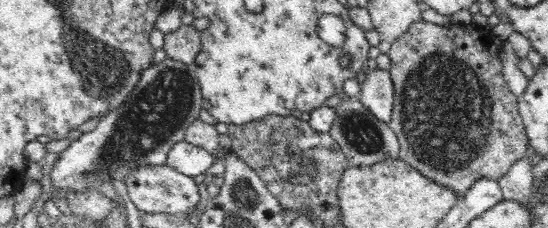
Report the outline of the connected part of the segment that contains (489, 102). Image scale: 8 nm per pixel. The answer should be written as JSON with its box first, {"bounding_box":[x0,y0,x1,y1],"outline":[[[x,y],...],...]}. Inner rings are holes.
{"bounding_box":[387,21,530,200],"outline":[[[418,21],[412,23],[408,27],[408,31],[404,33],[402,38],[392,41],[392,47],[387,52],[391,67],[389,70],[390,78],[393,82],[394,88],[394,105],[391,120],[389,121],[390,128],[395,132],[396,138],[399,140],[401,151],[399,159],[407,163],[409,167],[414,168],[420,175],[429,179],[432,183],[437,183],[446,189],[449,189],[458,200],[466,197],[466,191],[480,179],[491,179],[497,181],[500,177],[504,177],[510,167],[524,159],[530,153],[529,141],[527,132],[519,112],[518,97],[514,95],[505,83],[503,77],[503,64],[501,63],[499,52],[503,47],[504,40],[500,39],[496,33],[490,31],[489,27],[480,28],[472,22],[470,24],[452,23],[448,28],[433,25],[432,23],[425,23]]]}

